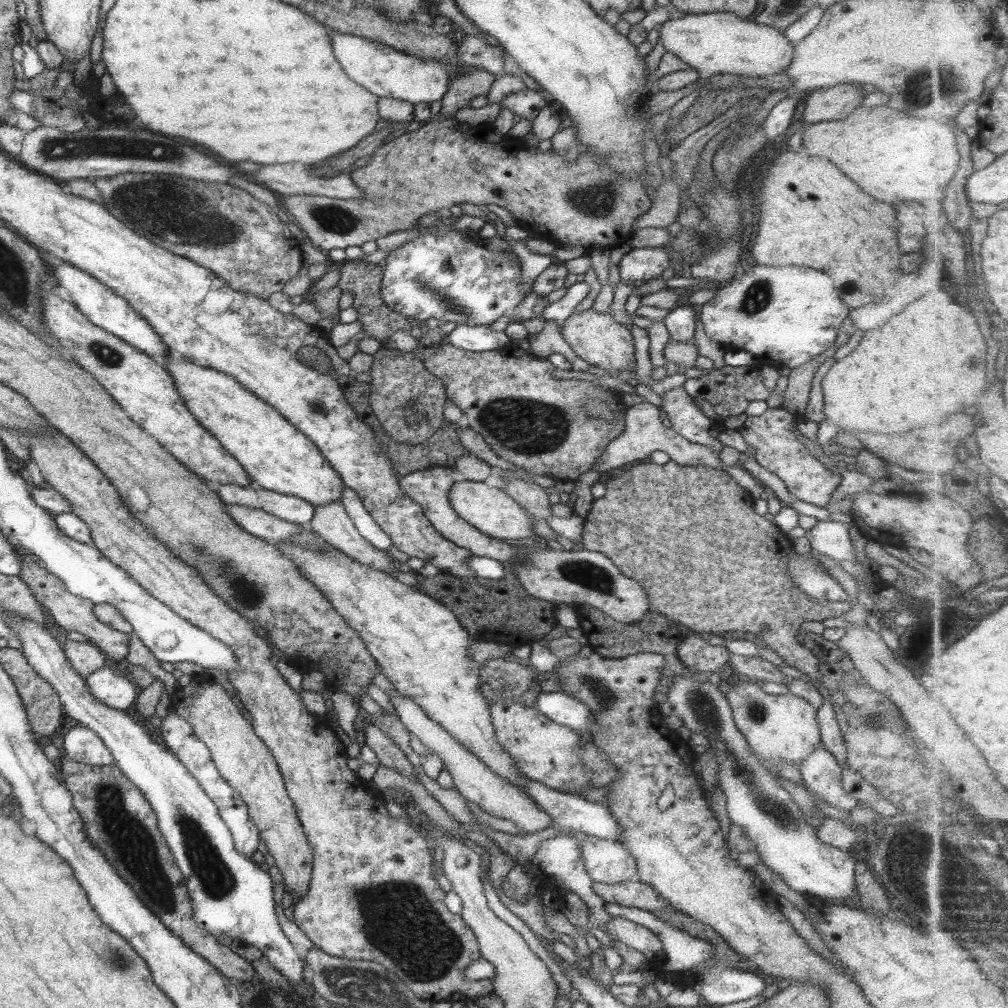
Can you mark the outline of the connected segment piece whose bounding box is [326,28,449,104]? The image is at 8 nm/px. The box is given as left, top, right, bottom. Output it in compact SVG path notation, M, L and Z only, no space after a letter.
M331 28L326 29L330 40L331 51L333 51L333 57L335 57L335 61L341 64L343 72L345 72L353 82L357 82L359 86L367 89L377 98L394 98L395 100L404 100L405 102L409 102L409 104L417 104L419 102L428 103L439 101L448 89L448 68L444 68L440 62L433 61L433 59L417 59L416 57L397 52L386 44L369 41L363 37L352 34L340 33Z

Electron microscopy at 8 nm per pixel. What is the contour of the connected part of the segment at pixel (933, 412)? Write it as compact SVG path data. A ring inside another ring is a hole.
M948 286L948 289L941 291L941 293L933 291L933 293L925 294L923 298L912 302L899 314L891 317L887 323L883 323L881 328L877 328L877 330L873 329L863 334L862 339L851 353L832 364L820 382L821 392L823 393L822 411L827 422L836 425L838 428L843 428L843 430L873 432L873 434L899 434L899 432L921 428L921 426L927 426L927 424L933 424L933 422L941 424L951 414L965 412L967 408L977 406L983 390L987 388L987 350L989 350L989 346L987 346L987 342L985 342L985 338L983 338L983 334L979 330L979 324L977 324L977 318L973 316L973 312L967 306L955 304L957 302L957 300L953 300L955 296L949 296L949 294L957 296L958 293Z

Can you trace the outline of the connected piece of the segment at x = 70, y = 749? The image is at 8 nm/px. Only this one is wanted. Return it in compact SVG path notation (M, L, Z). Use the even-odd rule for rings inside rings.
M74 725L63 736L63 753L69 760L91 767L114 763L111 753L95 733L83 725Z

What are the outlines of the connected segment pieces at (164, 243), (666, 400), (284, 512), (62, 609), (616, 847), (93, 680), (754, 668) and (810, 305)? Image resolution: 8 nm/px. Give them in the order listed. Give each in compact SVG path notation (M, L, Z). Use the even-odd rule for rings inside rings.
M135 172L97 177L93 186L101 194L102 206L115 220L169 253L209 270L233 291L267 300L297 276L302 267L301 244L291 236L287 225L279 220L273 208L238 187L179 178L174 174Z
M673 387L670 389L661 394L659 410L665 412L667 420L671 423L671 428L685 440L708 446L713 452L718 453L724 445L717 440L718 430L713 428L710 418L705 417L705 414L699 409L699 406L693 402L693 399L687 396L681 387Z
M205 481L205 483L222 502L262 510L285 522L306 526L314 513L314 506L310 502L265 490L252 481L247 487L211 481Z
M12 543L13 551L16 551L20 558L20 573L18 577L29 587L35 600L42 606L51 622L55 622L66 631L72 630L86 636L90 642L100 651L108 654L113 660L120 660L127 654L128 640L125 633L117 632L97 620L92 613L92 603L84 598L79 598L69 594L64 589L62 582L55 578L44 567L40 567L38 562L25 551L20 545Z
M565 831L562 835L576 840L584 869L592 882L617 884L639 880L635 861L620 842L577 831Z
M104 666L84 677L84 681L88 691L112 709L131 711L139 693L131 680Z
M729 653L727 664L742 676L759 683L771 681L785 686L788 683L787 677L775 665L757 655L741 656Z
M755 265L746 272L739 271L724 288L697 309L706 337L726 350L744 350L753 356L781 362L783 367L795 368L809 362L817 354L834 345L841 323L848 317L849 308L839 299L832 279L808 267L785 265L769 267Z

